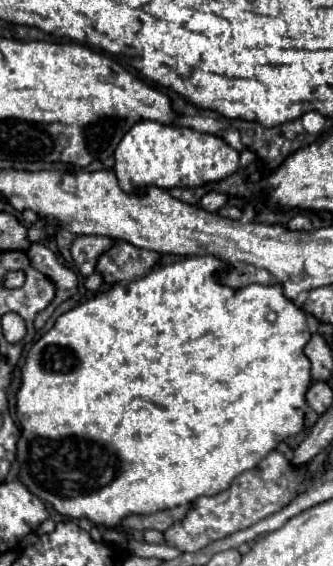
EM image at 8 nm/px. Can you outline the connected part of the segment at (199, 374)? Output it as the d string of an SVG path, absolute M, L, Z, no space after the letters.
M189 256L185 260L157 266L146 276L129 284L115 284L105 292L95 294L87 302L71 308L55 320L55 326L43 334L27 352L21 366L21 386L17 390L17 418L21 420L21 436L17 442L19 480L41 502L53 506L55 512L67 518L87 518L101 528L103 540L111 546L125 548L125 532L117 532L113 524L121 524L131 514L155 514L181 504L189 504L199 496L213 496L229 488L231 480L245 470L255 468L281 440L297 434L303 428L305 392L311 382L311 364L303 354L311 332L307 316L301 308L283 296L281 284L263 286L249 284L245 288L229 288L219 282L219 272L225 268L215 256Z

